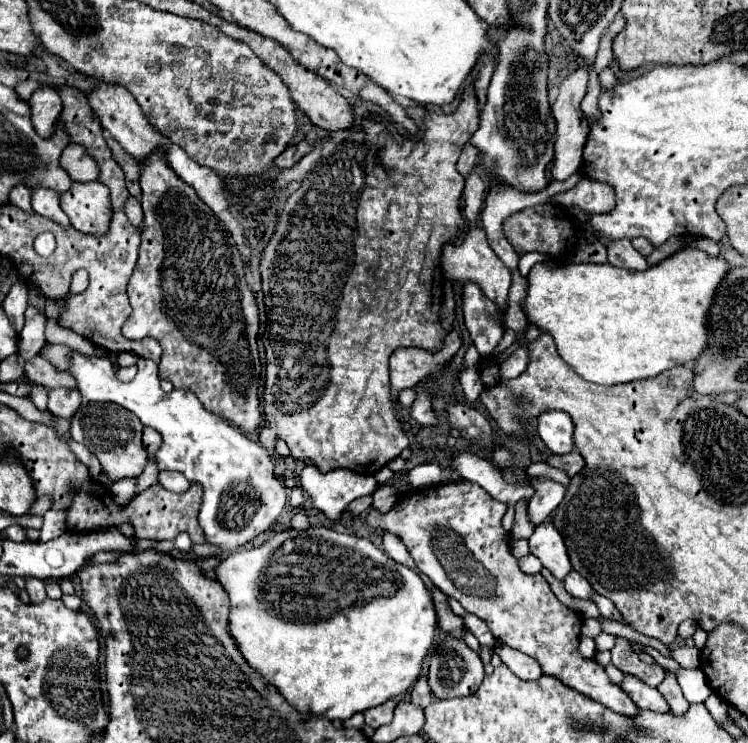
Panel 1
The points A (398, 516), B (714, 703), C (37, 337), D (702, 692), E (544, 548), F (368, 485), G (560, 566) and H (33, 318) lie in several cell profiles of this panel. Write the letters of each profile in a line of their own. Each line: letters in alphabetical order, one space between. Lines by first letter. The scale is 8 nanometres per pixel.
A
B
C H
D
E G
F

